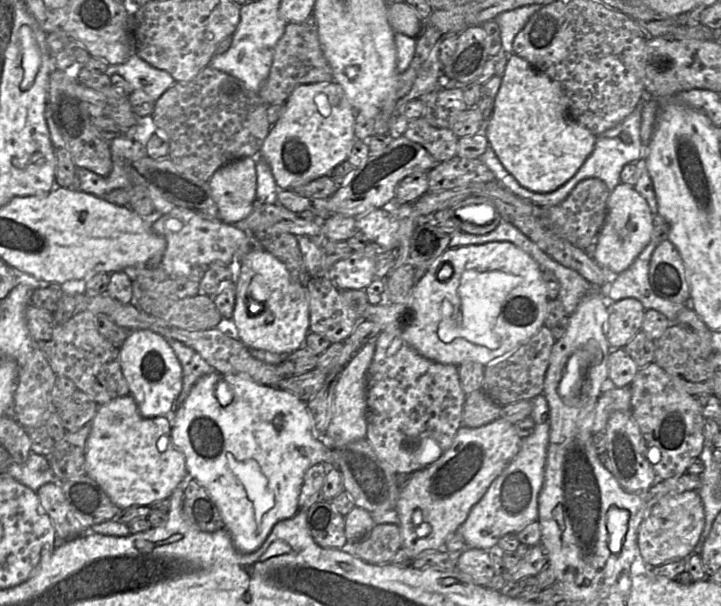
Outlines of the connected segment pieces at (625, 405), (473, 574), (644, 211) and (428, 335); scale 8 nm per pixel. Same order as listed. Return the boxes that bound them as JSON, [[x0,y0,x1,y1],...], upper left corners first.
[[592,387,631,434],[457,548,495,586],[591,183,653,276],[364,241,548,366]]

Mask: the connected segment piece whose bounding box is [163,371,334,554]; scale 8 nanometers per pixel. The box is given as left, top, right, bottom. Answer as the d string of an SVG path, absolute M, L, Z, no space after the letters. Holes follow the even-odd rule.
M215 371L198 379L185 401L163 416L169 418L172 426L172 440L185 456L187 472L207 490L219 510L225 525L224 528L230 533L235 548L241 553L248 554L258 550L277 522L296 515L299 511L298 500L304 475L312 465L321 462L334 465L333 449L325 444L325 437L323 441L316 432L314 420L306 402L299 399L292 392L281 390L276 386L259 384L233 375L222 375L220 372ZM222 379L230 385L233 392L233 400L227 406L222 406L215 396L215 387Z

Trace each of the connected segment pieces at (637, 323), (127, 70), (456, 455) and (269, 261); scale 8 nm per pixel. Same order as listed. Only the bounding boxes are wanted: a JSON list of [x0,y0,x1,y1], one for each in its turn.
[[607,298,645,349],[106,53,176,102],[395,417,522,559],[231,249,310,355]]

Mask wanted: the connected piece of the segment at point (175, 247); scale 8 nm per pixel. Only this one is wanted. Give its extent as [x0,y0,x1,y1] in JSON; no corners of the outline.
[151,208,246,281]

